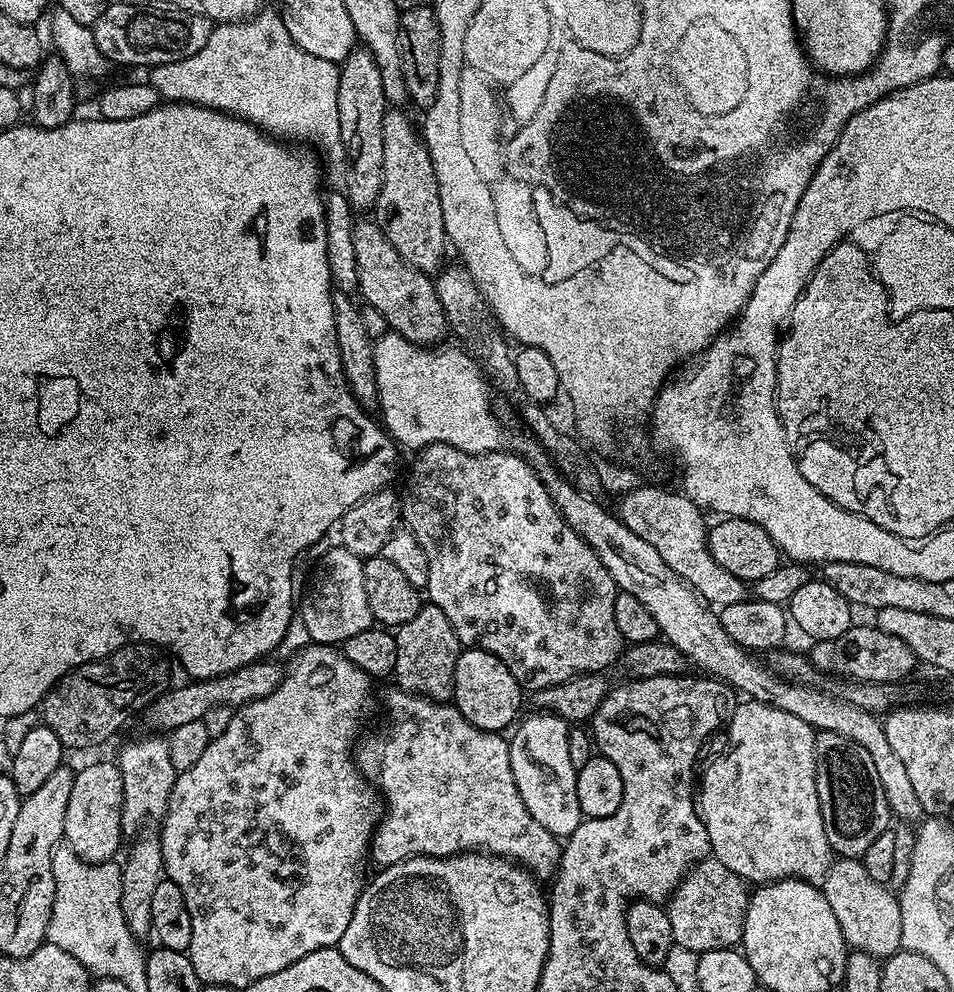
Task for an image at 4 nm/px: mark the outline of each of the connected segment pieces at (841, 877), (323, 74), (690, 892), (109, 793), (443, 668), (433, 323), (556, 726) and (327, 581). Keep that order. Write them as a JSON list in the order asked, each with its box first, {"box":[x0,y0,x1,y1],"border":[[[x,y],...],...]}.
[{"box":[822,858,902,958],"border":[[[836,858],[822,881],[822,891],[826,902],[830,902],[830,910],[834,910],[834,918],[838,918],[838,926],[842,926],[844,942],[849,949],[865,952],[877,958],[893,956],[901,951],[902,942],[902,910],[897,893],[888,884],[879,884],[866,874],[866,866],[856,858]]]},{"box":[146,10,344,162],"border":[[[261,10],[256,13],[255,16],[249,16],[247,20],[233,20],[230,24],[221,24],[217,23],[213,27],[210,38],[206,38],[206,46],[202,46],[202,50],[198,50],[198,54],[190,54],[190,58],[182,58],[178,62],[170,62],[169,64],[157,64],[151,69],[152,72],[149,76],[146,76],[147,83],[150,83],[154,86],[154,90],[159,94],[161,98],[168,102],[179,102],[181,104],[200,104],[203,108],[217,108],[219,112],[226,112],[234,116],[240,117],[242,120],[247,120],[250,124],[255,124],[257,128],[268,133],[269,136],[273,138],[283,138],[288,142],[296,142],[292,140],[305,140],[308,144],[313,144],[316,148],[321,148],[324,151],[324,156],[328,160],[337,160],[337,162],[343,161],[344,158],[344,143],[340,137],[340,131],[338,130],[338,78],[340,77],[340,70],[337,64],[337,61],[327,61],[326,58],[315,57],[314,54],[308,54],[304,52],[300,45],[296,45],[290,38],[290,34],[287,33],[286,26],[283,24],[283,18],[280,14],[268,12],[269,10]]]},{"box":[666,858,749,954],"border":[[[705,858],[699,864],[693,864],[666,904],[675,947],[685,948],[693,954],[719,948],[736,948],[744,933],[744,915],[748,909],[749,895],[749,881],[734,874],[734,870],[726,870],[722,862]]]},{"box":[64,763,125,864],"border":[[[115,763],[88,764],[79,769],[74,778],[74,786],[70,789],[70,802],[66,805],[66,826],[64,827],[64,840],[67,847],[78,854],[87,864],[103,864],[111,861],[112,856],[120,848],[120,839],[125,839],[122,830],[122,774]]]},{"box":[394,602,462,701],"border":[[[428,602],[420,607],[414,618],[410,618],[410,622],[395,629],[394,635],[398,646],[395,683],[405,692],[424,696],[428,700],[451,701],[454,690],[454,666],[458,666],[462,645],[454,634],[454,626],[450,626],[450,618],[446,618],[446,614],[442,614],[442,610],[438,610],[436,604]]]},{"box":[352,219,450,346],"border":[[[357,219],[352,232],[359,299],[374,306],[388,323],[389,329],[399,336],[405,336],[410,343],[421,346],[439,345],[443,341],[440,339],[450,328],[450,321],[446,318],[446,310],[442,310],[435,279],[429,273],[406,263],[402,254],[394,250],[390,238],[386,238],[375,219]]]},{"box":[510,710,582,838],"border":[[[536,710],[531,714],[533,716],[525,715],[515,725],[516,733],[510,736],[510,770],[514,770],[518,794],[522,794],[522,802],[526,802],[526,810],[530,810],[534,822],[546,826],[550,834],[566,838],[578,830],[582,819],[578,806],[576,769],[570,762],[570,724],[549,712]]]},{"box":[298,546,374,646],"border":[[[335,546],[320,560],[320,569],[316,572],[316,577],[312,580],[312,589],[304,596],[304,601],[299,601],[298,618],[306,622],[306,634],[309,641],[314,644],[330,644],[333,646],[343,645],[346,638],[360,631],[373,627],[374,621],[370,602],[366,602],[366,590],[362,582],[362,560],[361,557],[350,554],[342,546]]]}]

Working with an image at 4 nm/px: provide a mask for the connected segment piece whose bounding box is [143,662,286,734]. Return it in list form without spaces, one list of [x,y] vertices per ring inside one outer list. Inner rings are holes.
[[[257,662],[248,665],[246,668],[239,668],[236,672],[227,672],[224,676],[218,676],[215,680],[192,680],[181,688],[169,687],[160,697],[147,705],[143,713],[144,720],[149,724],[149,729],[160,734],[167,734],[182,726],[185,722],[203,720],[210,709],[221,706],[239,706],[248,704],[258,698],[266,698],[282,682],[286,671],[285,665],[268,664],[269,662]]]

